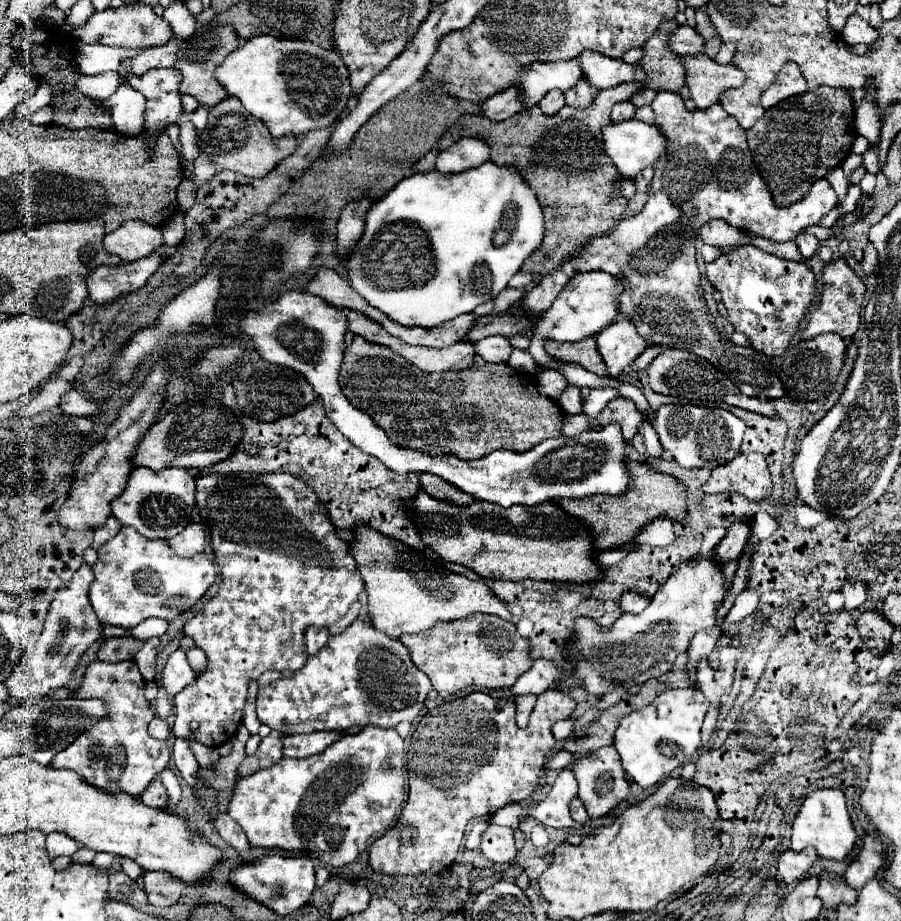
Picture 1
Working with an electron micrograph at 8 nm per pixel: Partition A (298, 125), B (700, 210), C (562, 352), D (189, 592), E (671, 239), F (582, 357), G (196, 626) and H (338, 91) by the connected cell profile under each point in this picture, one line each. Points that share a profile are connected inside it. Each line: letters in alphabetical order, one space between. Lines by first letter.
A H
B E
C F
D
G

